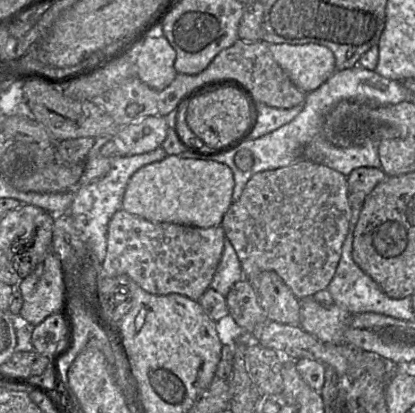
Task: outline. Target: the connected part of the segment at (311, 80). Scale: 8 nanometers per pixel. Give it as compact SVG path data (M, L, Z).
M269 44L269 50L290 81L310 93L336 71L332 51L319 44Z

